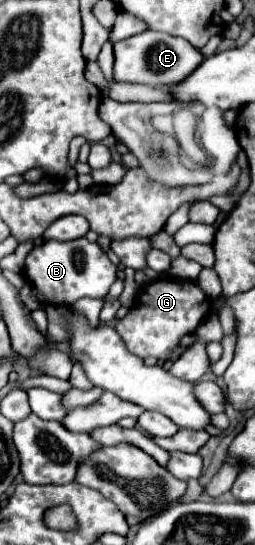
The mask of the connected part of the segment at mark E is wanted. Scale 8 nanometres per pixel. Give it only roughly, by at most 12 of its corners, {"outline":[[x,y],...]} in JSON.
{"outline":[[144,31],[114,43],[114,81],[170,87],[204,55]]}

